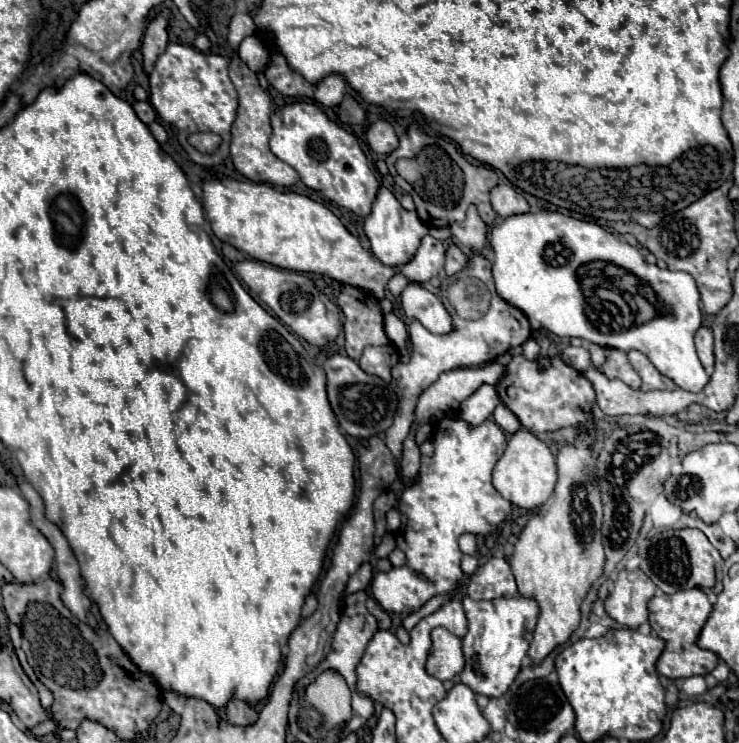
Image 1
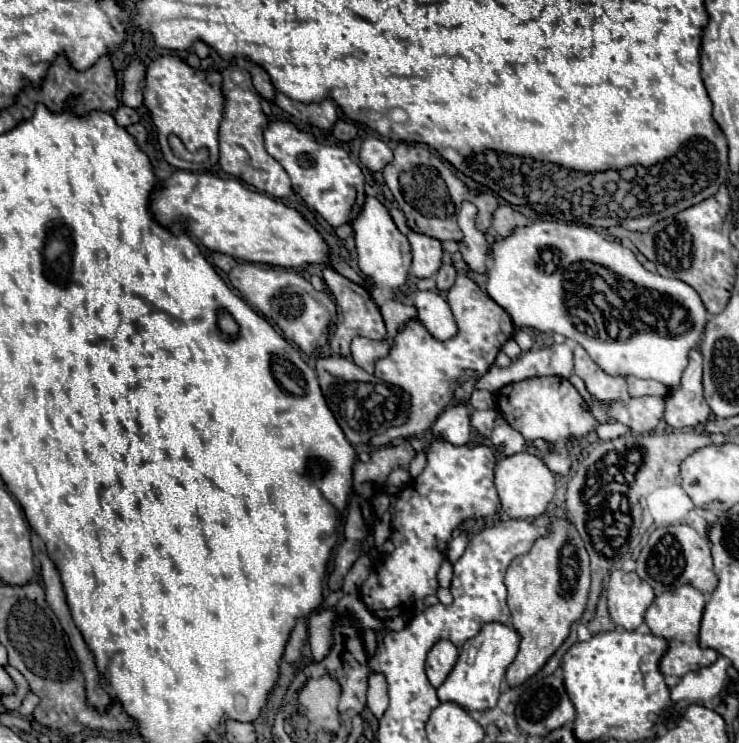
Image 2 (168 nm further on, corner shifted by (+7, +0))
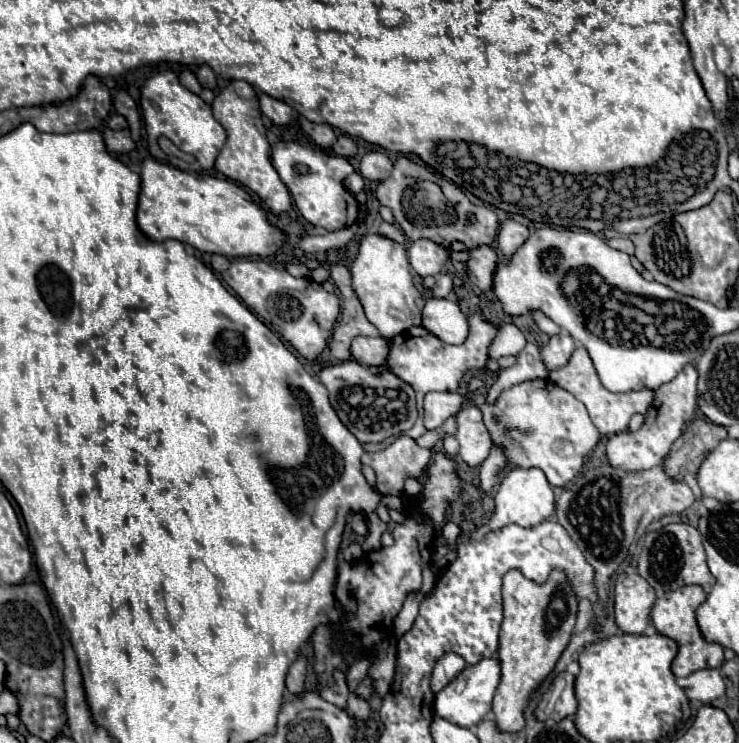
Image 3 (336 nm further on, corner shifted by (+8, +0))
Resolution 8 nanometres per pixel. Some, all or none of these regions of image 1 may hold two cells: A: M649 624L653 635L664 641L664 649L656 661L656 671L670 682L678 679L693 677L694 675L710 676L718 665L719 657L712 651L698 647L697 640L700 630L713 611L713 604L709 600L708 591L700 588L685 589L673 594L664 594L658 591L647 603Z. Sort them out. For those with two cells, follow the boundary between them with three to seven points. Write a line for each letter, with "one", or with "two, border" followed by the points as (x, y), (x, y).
A: one

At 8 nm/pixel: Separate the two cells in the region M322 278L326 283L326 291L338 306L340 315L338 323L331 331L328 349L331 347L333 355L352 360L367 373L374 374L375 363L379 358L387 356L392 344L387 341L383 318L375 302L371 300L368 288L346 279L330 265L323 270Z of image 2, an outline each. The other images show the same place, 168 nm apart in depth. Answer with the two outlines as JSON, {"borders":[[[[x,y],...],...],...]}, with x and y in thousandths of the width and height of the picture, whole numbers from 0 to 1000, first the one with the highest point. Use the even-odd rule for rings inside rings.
{"borders":[[[[442,357],[437,363],[436,374],[441,381],[441,392],[447,394],[457,412],[460,424],[457,435],[448,445],[448,452],[442,463],[444,470],[447,467],[451,470],[451,472],[448,472],[451,478],[476,485],[474,466],[475,458],[479,456],[479,454],[490,452],[505,458],[518,458],[522,455],[522,440],[518,428],[507,406],[502,404],[502,396],[499,396],[498,388],[468,376],[447,357]]],[[[490,452],[479,454],[474,466],[476,486],[497,502],[506,503],[507,489],[513,482],[524,479],[529,466],[524,455],[505,458]]]]}

